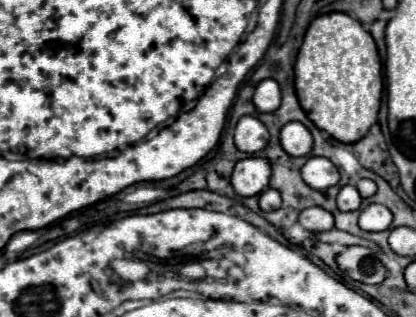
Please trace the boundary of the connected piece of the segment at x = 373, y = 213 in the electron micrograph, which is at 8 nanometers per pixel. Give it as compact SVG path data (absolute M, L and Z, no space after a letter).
M370 204L360 212L358 226L362 230L380 232L380 230L388 230L390 224L392 224L392 212L388 208L384 208L382 204Z

